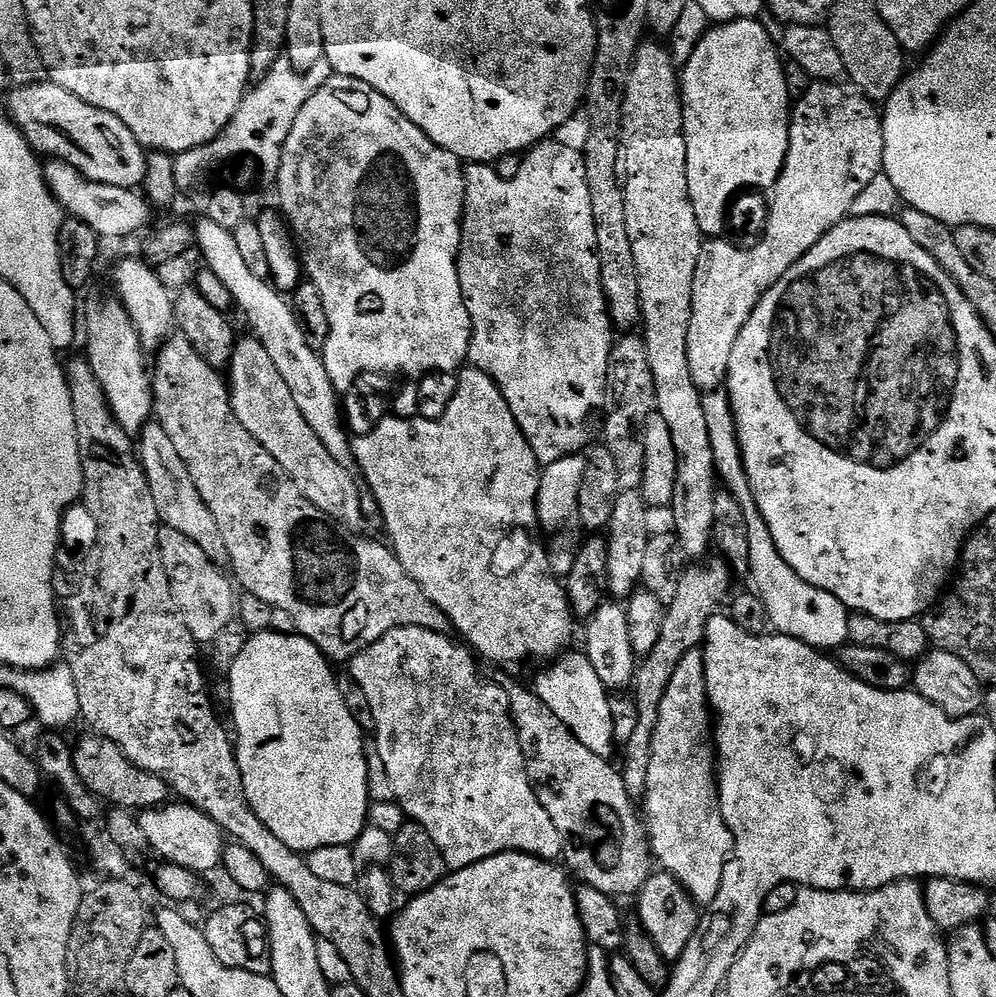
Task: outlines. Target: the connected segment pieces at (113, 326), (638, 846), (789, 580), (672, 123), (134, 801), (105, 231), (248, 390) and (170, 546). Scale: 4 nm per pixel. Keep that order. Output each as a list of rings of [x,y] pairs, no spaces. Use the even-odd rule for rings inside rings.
[[[116,298],[100,300],[88,308],[88,352],[86,358],[94,370],[94,378],[102,382],[110,410],[128,435],[139,437],[145,424],[154,416],[154,393],[150,364],[144,361],[145,348],[132,324],[131,316]]]
[[[509,683],[507,689],[512,721],[516,727],[518,742],[522,746],[524,765],[534,794],[546,802],[544,806],[546,814],[550,814],[550,822],[554,822],[554,827],[562,838],[564,847],[562,860],[567,871],[575,879],[577,876],[581,885],[602,890],[602,894],[607,896],[635,897],[649,876],[653,875],[654,864],[650,859],[645,821],[638,811],[637,801],[626,790],[621,769],[619,767],[608,769],[609,761],[605,757],[586,750],[586,746],[582,746],[582,742],[578,742],[578,738],[574,738],[572,731],[560,721],[558,714],[554,714],[554,710],[550,710],[546,702],[537,698],[531,687],[523,688],[520,684]]]
[[[758,506],[744,508],[746,525],[750,536],[749,572],[751,587],[766,606],[768,623],[779,635],[800,640],[817,650],[837,650],[849,643],[848,607],[834,594],[826,594],[818,586],[810,586],[778,554],[774,538],[770,538],[770,526],[762,518]]]
[[[641,43],[636,50],[636,57],[632,59],[628,85],[624,91],[624,109],[620,119],[620,158],[626,206],[626,234],[630,234],[630,247],[634,249],[634,266],[638,270],[642,335],[646,354],[650,358],[650,374],[654,374],[655,415],[665,420],[670,430],[670,438],[674,441],[674,454],[678,454],[678,474],[674,482],[674,498],[670,505],[672,520],[676,523],[674,531],[682,542],[685,557],[704,558],[709,555],[708,546],[710,550],[710,545],[713,543],[714,500],[718,491],[718,477],[714,450],[710,447],[706,400],[700,388],[694,386],[694,378],[690,378],[690,357],[686,354],[686,342],[690,334],[694,274],[702,245],[702,233],[698,226],[698,218],[694,218],[694,206],[690,202],[690,190],[686,178],[684,106],[678,65],[665,45],[663,48],[660,44],[648,43]]]
[[[87,734],[80,741],[75,741],[72,757],[74,770],[78,770],[78,778],[86,782],[88,789],[105,805],[133,810],[159,808],[170,800],[168,783],[130,762],[126,754],[114,742],[104,736]]]
[[[49,159],[43,165],[43,169],[45,181],[63,211],[71,219],[86,222],[86,226],[90,226],[99,236],[134,235],[147,226],[148,219],[154,214],[152,204],[139,191],[118,186],[106,186],[88,180],[77,168],[61,160]]]
[[[255,338],[247,339],[241,339],[237,343],[233,358],[229,361],[226,369],[226,383],[232,394],[232,409],[238,422],[242,422],[242,426],[246,426],[246,430],[250,430],[250,434],[254,438],[258,438],[258,442],[262,446],[266,446],[266,450],[273,456],[274,462],[278,462],[278,466],[282,466],[282,470],[286,470],[286,474],[294,482],[294,486],[298,486],[298,490],[302,490],[304,497],[310,502],[314,502],[314,506],[318,506],[318,510],[322,510],[322,514],[326,514],[329,520],[345,529],[359,529],[356,527],[362,522],[365,523],[366,517],[364,500],[356,486],[357,477],[355,475],[352,477],[347,472],[349,469],[345,465],[339,464],[330,454],[330,450],[326,450],[326,446],[322,446],[322,438],[318,438],[318,434],[314,434],[314,430],[310,430],[310,422],[306,422],[306,418],[302,418],[302,410],[298,410],[298,402],[294,402],[294,394],[290,394],[290,386],[286,386],[282,374],[278,374],[278,366],[274,366],[270,354],[266,354],[266,346],[262,346],[262,342]]]
[[[161,527],[158,546],[162,550],[162,566],[166,566],[172,597],[181,616],[187,619],[188,629],[197,645],[205,646],[211,640],[218,639],[227,630],[228,623],[231,620],[233,623],[238,612],[238,592],[229,573],[222,570],[221,565],[206,558],[205,552],[190,542],[186,534],[178,534],[178,530],[173,528]]]

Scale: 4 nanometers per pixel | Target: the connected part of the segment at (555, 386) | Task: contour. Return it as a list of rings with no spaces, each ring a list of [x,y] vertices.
[[[555,138],[541,140],[532,149],[529,149],[523,155],[523,160],[514,177],[504,179],[494,169],[493,165],[487,164],[468,164],[464,173],[464,210],[463,218],[460,221],[460,256],[456,260],[458,266],[458,278],[462,286],[462,298],[466,302],[466,310],[470,314],[470,322],[472,323],[472,341],[468,347],[468,360],[471,367],[482,370],[487,374],[491,380],[496,383],[498,390],[502,390],[502,394],[506,398],[506,402],[510,406],[510,410],[514,414],[514,418],[518,422],[518,426],[522,430],[522,434],[526,438],[526,442],[530,442],[530,446],[536,455],[536,461],[541,464],[553,464],[558,462],[558,458],[566,458],[567,456],[574,456],[583,453],[584,447],[592,440],[592,435],[597,435],[598,425],[601,423],[602,409],[606,404],[606,397],[608,395],[608,363],[610,362],[610,350],[614,343],[614,329],[612,326],[612,319],[608,317],[608,303],[604,297],[602,290],[602,274],[600,273],[600,259],[598,258],[598,250],[596,249],[596,227],[594,226],[594,206],[590,202],[590,186],[589,179],[586,178],[586,162],[584,161],[583,152],[578,150],[570,150],[567,146],[558,143]]]

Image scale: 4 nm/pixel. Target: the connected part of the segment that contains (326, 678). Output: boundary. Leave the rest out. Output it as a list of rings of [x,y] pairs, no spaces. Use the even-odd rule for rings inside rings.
[[[269,630],[249,635],[247,639],[248,641],[241,646],[240,653],[233,658],[232,665],[228,668],[228,700],[232,703],[233,725],[231,724],[231,727],[234,729],[236,761],[242,774],[246,798],[250,802],[254,814],[270,830],[270,834],[274,834],[274,838],[286,842],[286,846],[290,850],[301,854],[307,854],[331,844],[354,845],[359,836],[363,834],[370,820],[368,819],[368,807],[370,807],[368,767],[366,766],[366,754],[364,753],[366,733],[359,728],[357,722],[354,722],[349,707],[342,700],[337,673],[332,673],[333,665],[328,657],[323,656],[318,650],[318,646],[314,646],[314,642],[310,642],[299,634]]]

